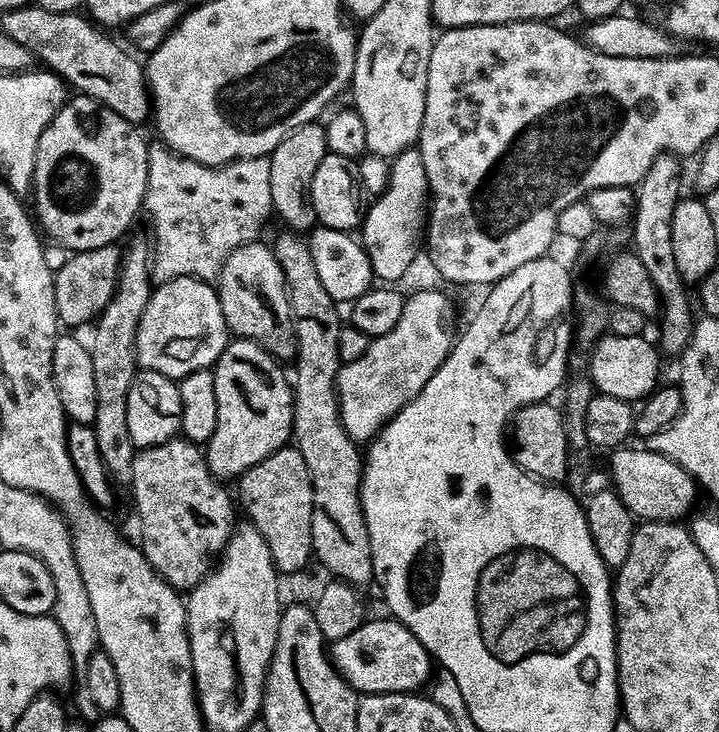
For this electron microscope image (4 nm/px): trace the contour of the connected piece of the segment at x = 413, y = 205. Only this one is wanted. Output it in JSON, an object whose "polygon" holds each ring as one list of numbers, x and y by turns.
{"polygon":[[413,146,401,152,390,164,391,172,388,175,387,188,380,195,377,195,372,205,367,205,362,216,362,243,372,267,372,275,380,282,399,282,406,266,413,261,414,256,422,244,422,233,426,228,426,213,430,207,428,194,428,179,426,170,422,166,422,154,419,147]]}

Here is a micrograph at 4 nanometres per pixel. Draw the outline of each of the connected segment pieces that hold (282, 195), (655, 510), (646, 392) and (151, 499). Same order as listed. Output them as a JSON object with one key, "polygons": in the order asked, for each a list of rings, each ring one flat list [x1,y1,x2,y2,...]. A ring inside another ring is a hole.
{"polygons":[[[313,122,298,126,268,156,270,160,270,198,272,211,284,223,285,229,297,234,307,234,317,227,316,215,310,200,310,182,314,178,314,170,318,170,318,162,329,153,324,124]],[[621,446,611,453,608,460,610,481,618,498,632,512,633,517,641,521,671,520,683,521,693,511,692,503,696,500,698,485,685,468,678,466,670,458,652,452,647,446,628,448]],[[605,334,591,345,587,373,592,379,592,387,597,393,613,396,619,400,640,402,657,390,656,379,660,376,662,356,653,341,651,344,650,341,644,339,643,335,614,336]],[[167,440,158,446,137,451,132,463,130,489,132,488,132,496,136,499,136,516,140,519,138,544,150,566,172,588,191,590,199,580,204,579,232,537,234,500,233,497,232,500,228,497,227,490,220,484,223,483,208,468,205,453,190,440]]]}

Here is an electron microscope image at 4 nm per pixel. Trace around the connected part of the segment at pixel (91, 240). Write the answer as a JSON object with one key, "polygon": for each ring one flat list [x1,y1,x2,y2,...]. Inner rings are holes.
{"polygon":[[76,94,73,97,73,100,71,97,60,107,58,114,50,117,46,130,40,137,38,150,36,151,36,161,34,162,34,178,32,179,30,196,31,199,36,199,36,212,34,208,34,216,42,229,43,235,49,241,59,244,61,248,69,253,75,254,77,252,89,252,98,246,116,244,119,241,119,236,131,226,132,219,136,216,136,211,141,211,144,203,144,194,147,190,147,152,149,145,140,137,141,129,137,125,131,124,131,122,126,118,122,118,114,110,110,110,104,104,98,103,93,96]]}

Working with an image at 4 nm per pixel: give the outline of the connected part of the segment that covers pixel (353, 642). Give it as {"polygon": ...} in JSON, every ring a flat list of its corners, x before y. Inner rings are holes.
{"polygon":[[365,619,358,630,346,634,346,638,331,641,330,659,337,674,357,694,377,696,383,692,419,693,420,687,429,683,434,672,434,661,428,651,410,634,406,625,398,619],[429,675,429,676,428,676]]}

